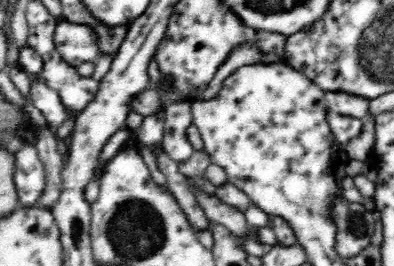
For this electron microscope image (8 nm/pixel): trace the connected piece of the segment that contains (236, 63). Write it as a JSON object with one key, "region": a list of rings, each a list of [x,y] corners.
{"region":[[[240,46],[240,48],[234,49],[230,53],[228,60],[220,65],[214,78],[210,81],[208,88],[206,88],[202,94],[199,94],[196,99],[210,100],[216,96],[218,90],[222,88],[223,80],[227,76],[230,76],[237,68],[261,62],[260,58],[262,55],[263,54],[260,54],[260,51],[258,51],[257,46]]]}

